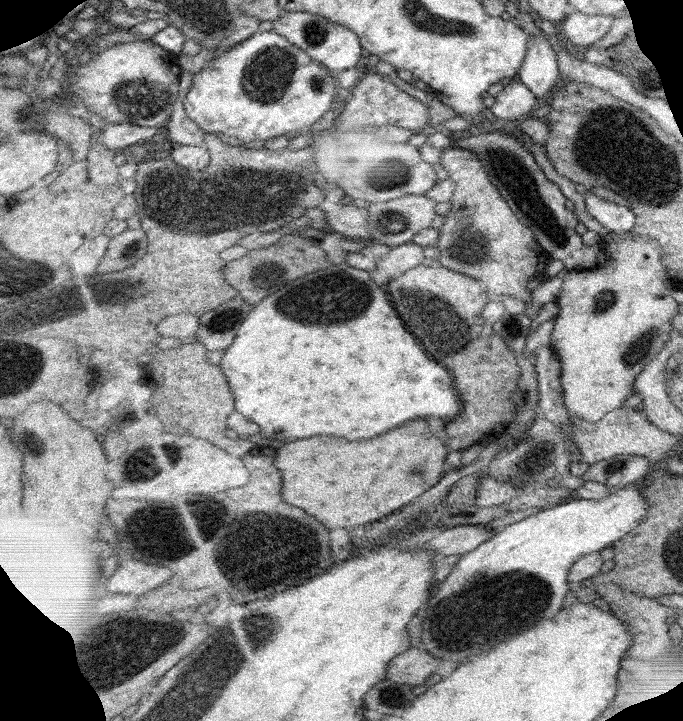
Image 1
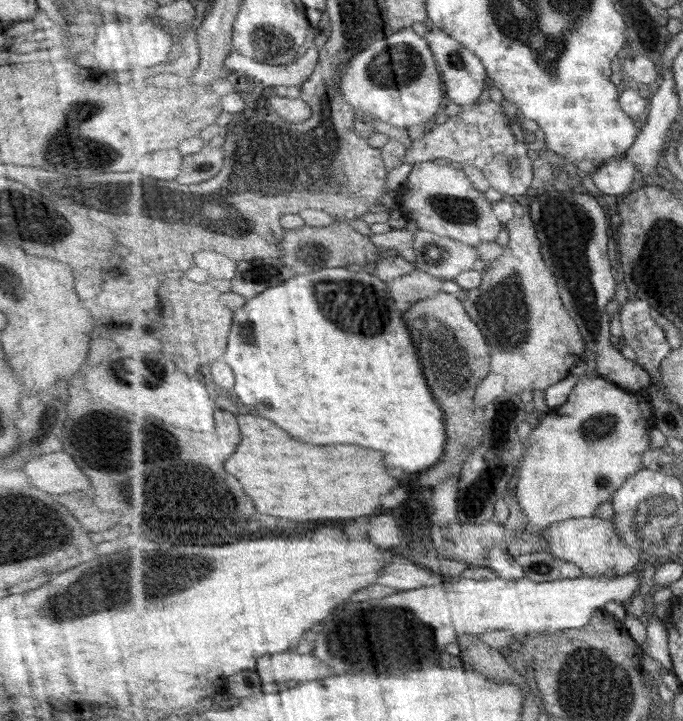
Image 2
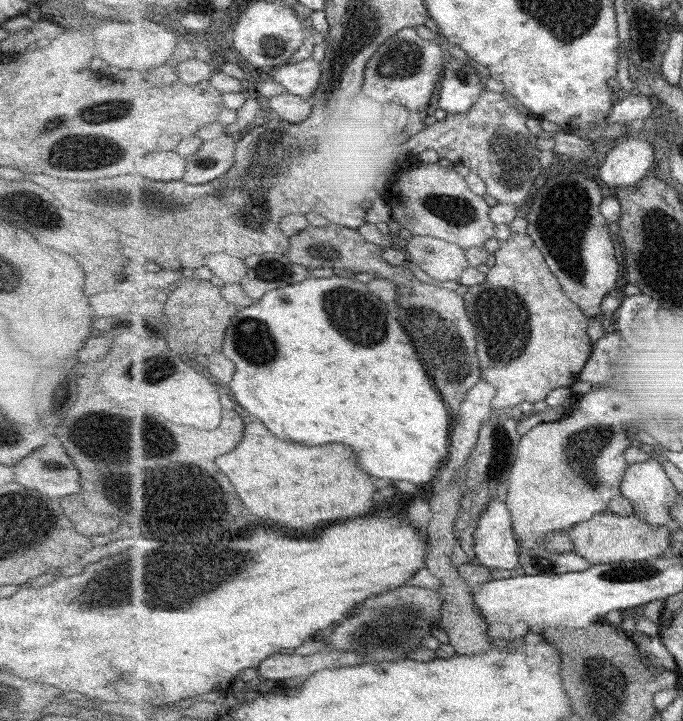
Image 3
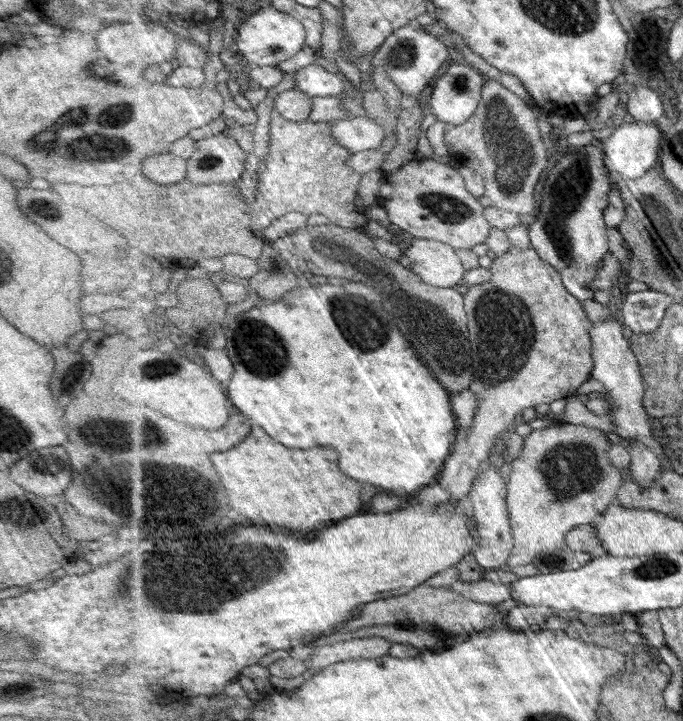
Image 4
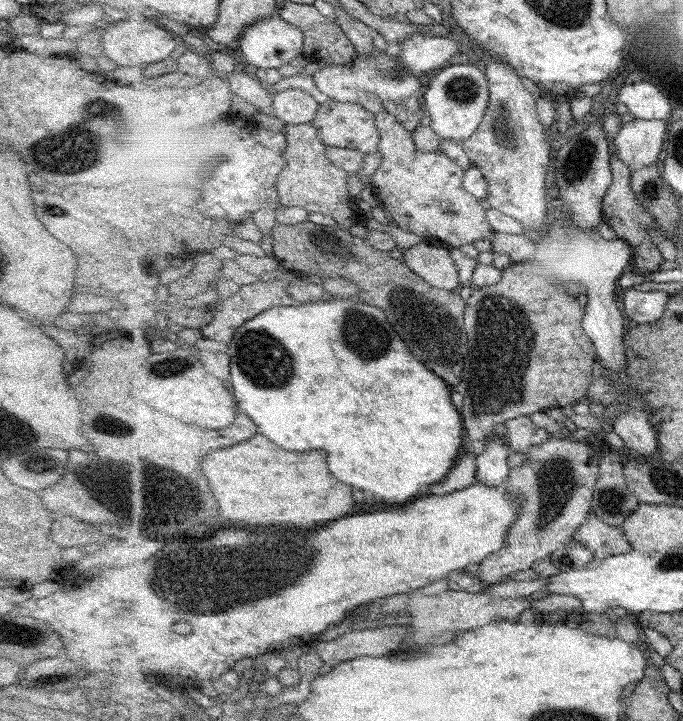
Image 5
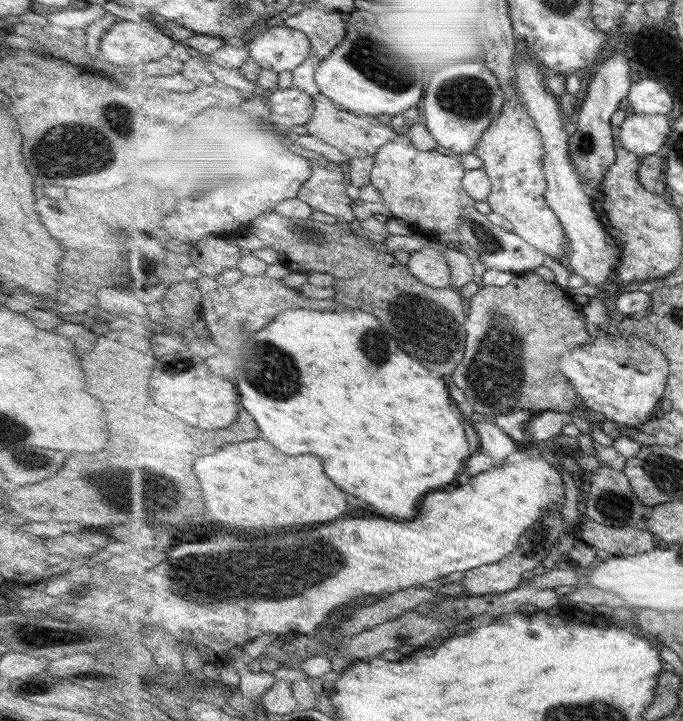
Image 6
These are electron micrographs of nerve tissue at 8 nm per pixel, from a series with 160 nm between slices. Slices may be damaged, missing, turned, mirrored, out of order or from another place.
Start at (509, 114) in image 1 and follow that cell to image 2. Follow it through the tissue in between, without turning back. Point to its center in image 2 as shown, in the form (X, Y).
(615, 178)

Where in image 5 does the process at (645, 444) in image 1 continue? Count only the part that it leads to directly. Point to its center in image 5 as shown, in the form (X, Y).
(647, 524)

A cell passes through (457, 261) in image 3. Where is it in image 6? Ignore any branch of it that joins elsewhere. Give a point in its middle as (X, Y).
(431, 267)

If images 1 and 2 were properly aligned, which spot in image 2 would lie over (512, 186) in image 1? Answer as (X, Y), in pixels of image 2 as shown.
(569, 271)

